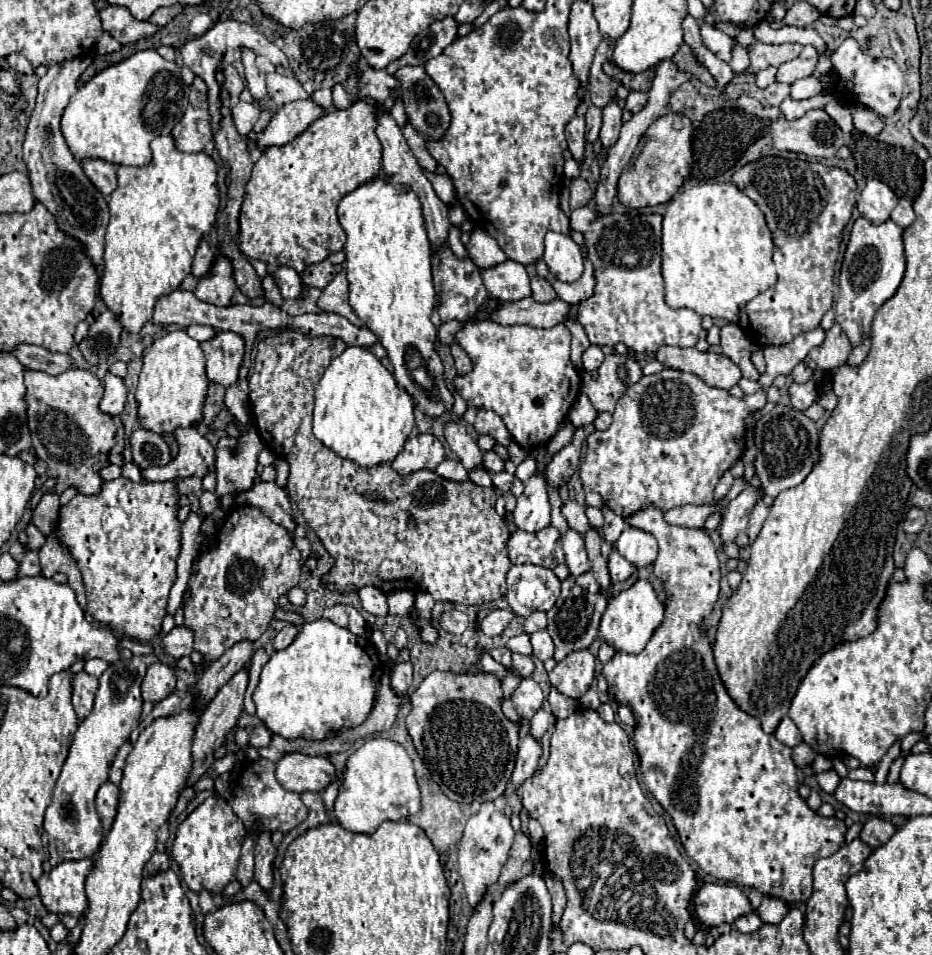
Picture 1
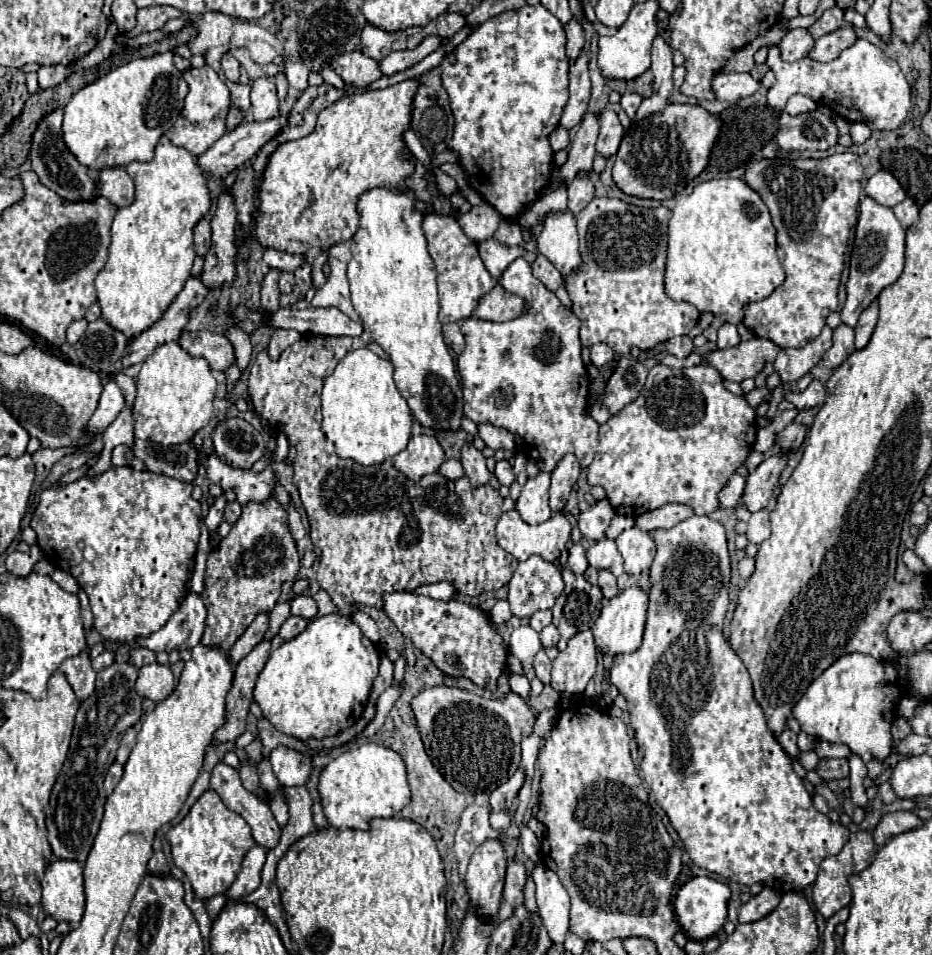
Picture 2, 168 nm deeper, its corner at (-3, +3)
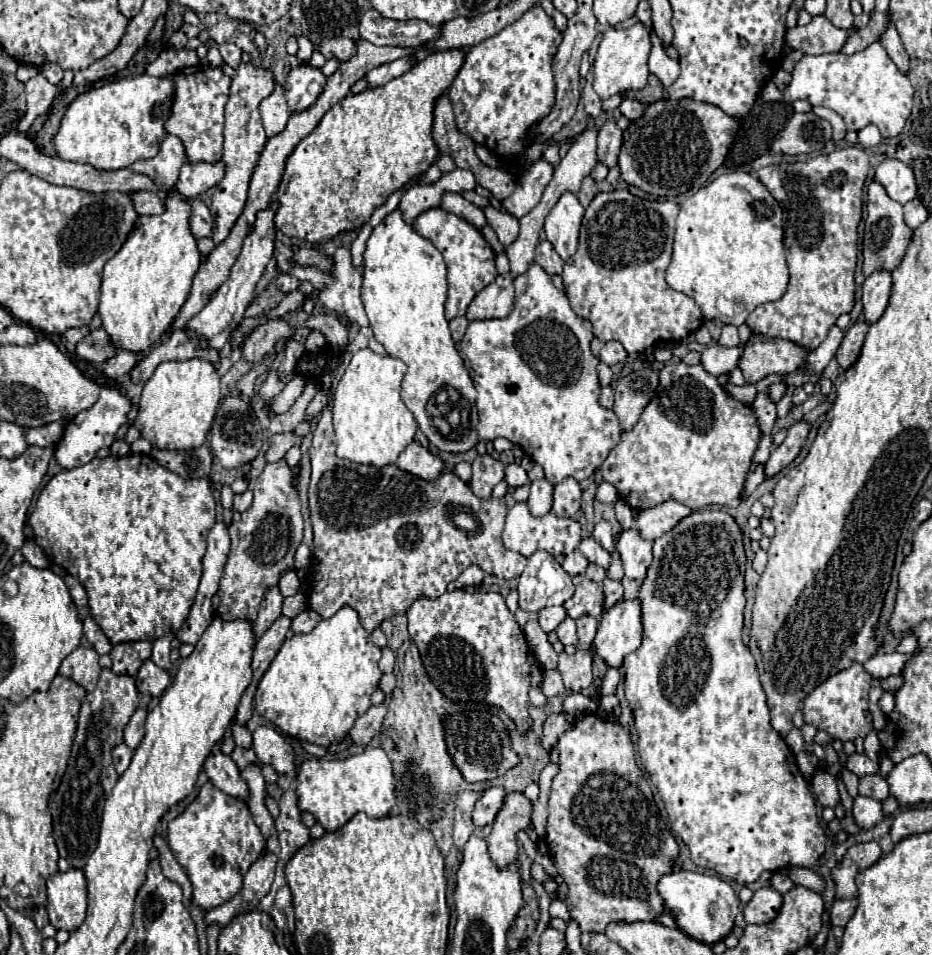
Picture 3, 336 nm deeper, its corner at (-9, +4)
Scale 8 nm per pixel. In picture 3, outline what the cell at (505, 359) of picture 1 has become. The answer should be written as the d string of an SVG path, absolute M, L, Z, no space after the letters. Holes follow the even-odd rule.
M531 264L527 272L515 280L515 310L511 316L499 319L473 320L469 322L467 334L461 342L461 350L467 356L473 370L473 384L477 390L479 410L479 438L495 440L499 436L519 444L523 452L545 470L545 478L551 484L559 484L563 478L573 476L575 480L589 478L607 458L611 448L619 442L619 420L613 410L599 406L599 380L597 380L597 358L591 354L589 344L593 340L591 322L579 318L563 292L559 292L549 274ZM537 320L551 320L561 326L531 326Z

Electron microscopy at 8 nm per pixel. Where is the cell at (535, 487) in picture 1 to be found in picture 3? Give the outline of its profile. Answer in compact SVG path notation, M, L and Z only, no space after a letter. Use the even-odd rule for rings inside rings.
M547 480L531 482L531 494L527 506L533 516L545 516L553 504L553 486Z

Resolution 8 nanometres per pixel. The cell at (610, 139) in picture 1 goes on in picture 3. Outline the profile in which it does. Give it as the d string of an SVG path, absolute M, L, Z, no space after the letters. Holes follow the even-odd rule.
M607 120L599 128L599 144L597 144L599 162L613 168L617 164L617 156L619 156L619 150L621 150L621 140L623 140L623 132L617 126L617 122Z

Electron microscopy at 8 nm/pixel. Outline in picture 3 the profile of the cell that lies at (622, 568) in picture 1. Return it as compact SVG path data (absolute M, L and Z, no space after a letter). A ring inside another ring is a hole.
M583 538L581 544L579 544L579 550L581 550L581 554L583 554L589 562L593 562L593 564L597 564L597 566L603 566L605 570L607 570L607 568L611 566L611 562L613 562L613 554L607 552L605 548L601 548L593 538Z

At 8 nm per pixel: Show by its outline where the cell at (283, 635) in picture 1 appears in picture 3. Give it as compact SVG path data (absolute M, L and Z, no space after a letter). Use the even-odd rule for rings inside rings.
M305 608L297 618L293 618L293 622L291 622L291 630L293 630L295 634L311 632L319 620L321 620L321 618L319 618L319 614L315 614L315 610Z

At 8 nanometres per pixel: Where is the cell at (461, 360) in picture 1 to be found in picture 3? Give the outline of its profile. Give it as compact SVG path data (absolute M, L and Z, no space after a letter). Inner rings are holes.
M463 316L463 318L453 318L451 322L449 322L449 328L451 328L451 334L453 334L453 340L455 342L461 342L463 340L463 336L465 336L465 330L467 330L467 324L469 324L469 320Z

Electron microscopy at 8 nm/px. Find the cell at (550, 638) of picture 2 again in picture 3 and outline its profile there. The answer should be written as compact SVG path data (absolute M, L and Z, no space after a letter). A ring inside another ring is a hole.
M565 618L559 628L555 630L557 636L559 636L559 642L561 644L575 644L577 642L577 634L575 634L575 620L573 618Z

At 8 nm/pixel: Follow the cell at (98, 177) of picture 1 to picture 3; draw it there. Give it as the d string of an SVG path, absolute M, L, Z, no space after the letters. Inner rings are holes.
M141 190L141 192L129 194L129 196L133 200L133 206L135 206L137 214L161 214L163 212L163 202L155 192Z

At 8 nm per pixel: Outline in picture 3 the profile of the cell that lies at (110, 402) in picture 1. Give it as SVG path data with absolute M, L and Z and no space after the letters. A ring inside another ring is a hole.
M103 388L95 406L91 406L89 410L79 412L65 426L63 438L59 440L57 450L55 450L55 460L63 468L75 468L75 466L83 466L83 464L91 462L101 448L109 448L115 442L117 430L127 422L129 408L131 408L131 404L129 404L125 394L121 394L117 388Z

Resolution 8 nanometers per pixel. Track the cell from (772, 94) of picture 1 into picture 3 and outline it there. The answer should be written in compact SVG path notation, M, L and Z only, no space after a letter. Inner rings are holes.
M873 42L861 52L847 54L821 54L803 56L793 72L791 84L783 90L785 102L809 100L813 106L825 106L835 110L847 124L847 130L859 132L867 124L875 124L883 138L897 136L913 108L913 86L909 78L899 72L893 60L887 56L881 42Z

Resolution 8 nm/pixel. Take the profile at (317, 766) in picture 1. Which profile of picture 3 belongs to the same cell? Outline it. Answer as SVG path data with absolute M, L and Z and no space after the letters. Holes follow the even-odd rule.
M259 726L253 732L253 748L263 764L271 764L273 768L277 768L279 774L287 774L291 778L297 776L295 752L285 736L275 728Z

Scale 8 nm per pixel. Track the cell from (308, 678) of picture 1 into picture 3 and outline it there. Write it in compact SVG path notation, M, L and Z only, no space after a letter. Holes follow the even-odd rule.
M349 606L341 608L333 618L321 620L313 632L309 634L295 634L293 638L285 640L281 650L277 652L275 660L271 662L269 670L261 678L257 692L255 692L255 710L271 720L283 734L307 740L311 744L329 746L343 740L353 722L367 712L371 706L369 696L377 690L383 672L379 670L377 662L381 658L381 648L377 648L371 640L371 634L359 624L355 610Z

